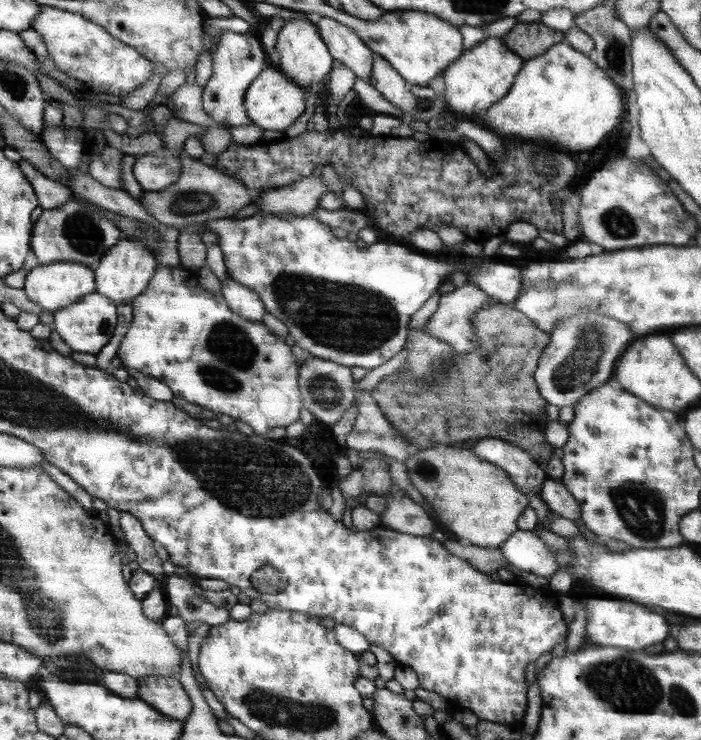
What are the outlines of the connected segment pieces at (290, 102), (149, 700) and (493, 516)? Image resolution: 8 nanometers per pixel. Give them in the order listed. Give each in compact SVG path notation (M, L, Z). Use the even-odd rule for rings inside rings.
M274 65L267 66L251 83L244 95L244 109L248 118L263 130L287 130L304 113L304 90L289 80Z
M151 676L137 682L139 699L154 710L182 722L190 716L193 709L191 698L176 676Z
M467 445L449 446L444 448L417 449L403 462L412 486L424 496L430 508L450 530L450 536L464 543L482 548L500 548L513 532L519 529L517 520L525 508L529 506L529 498L517 487L511 476L498 465L482 460Z

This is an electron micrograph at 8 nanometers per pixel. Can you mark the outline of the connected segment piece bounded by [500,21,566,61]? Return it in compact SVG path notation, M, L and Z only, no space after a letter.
M540 21L518 22L508 34L500 39L525 61L546 53L555 44L566 41L565 32L548 28Z

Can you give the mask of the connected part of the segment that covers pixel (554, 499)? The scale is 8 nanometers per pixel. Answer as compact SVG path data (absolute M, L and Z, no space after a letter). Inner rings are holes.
M546 476L541 482L539 495L552 513L562 515L574 522L578 517L581 517L581 505L578 504L573 493L559 480Z

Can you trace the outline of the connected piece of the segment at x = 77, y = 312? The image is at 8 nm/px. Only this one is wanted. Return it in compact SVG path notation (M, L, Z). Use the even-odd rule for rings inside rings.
M97 292L84 296L78 303L53 313L54 323L50 330L56 331L72 349L84 355L96 355L114 336L117 327L117 306Z

